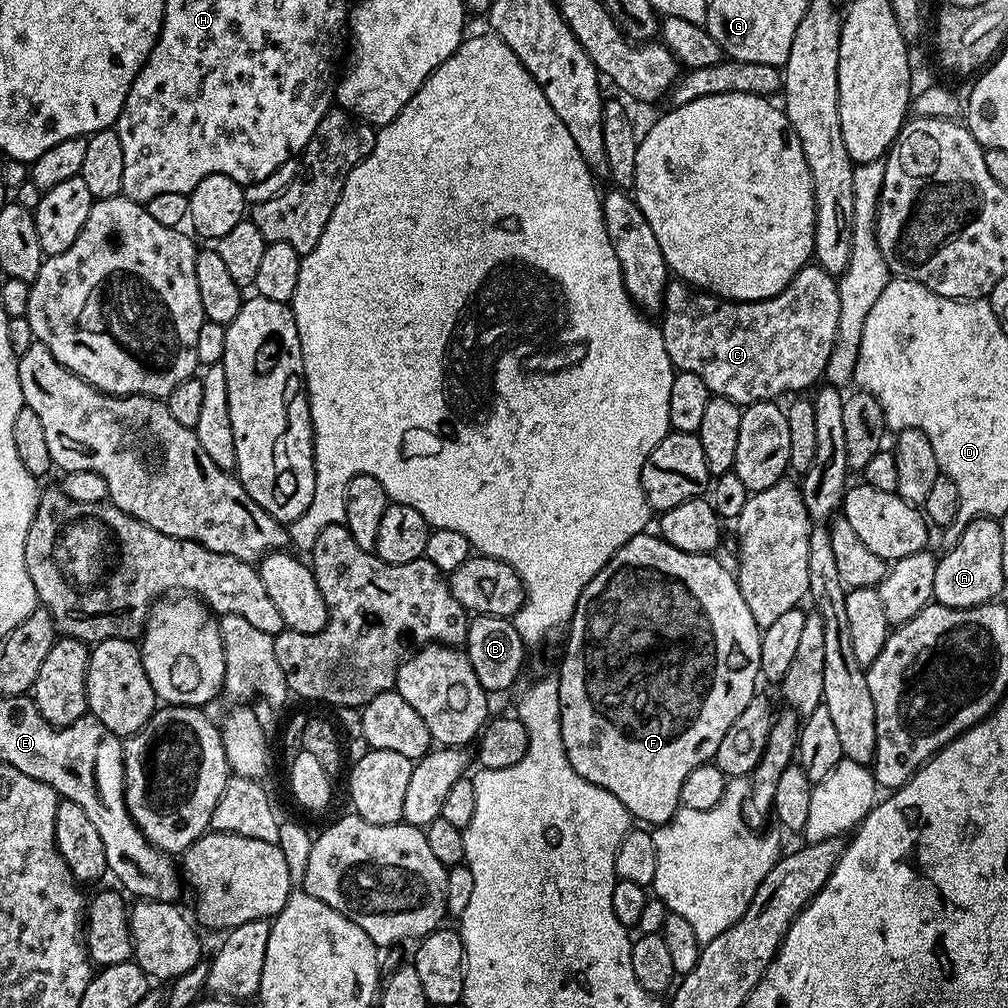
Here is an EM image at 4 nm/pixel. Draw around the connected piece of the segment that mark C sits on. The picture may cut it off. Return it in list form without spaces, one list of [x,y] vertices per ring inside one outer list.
[[[809,262],[777,296],[740,303],[722,302],[721,297],[711,292],[699,291],[691,284],[672,282],[664,292],[663,316],[664,321],[659,321],[658,327],[673,369],[698,374],[712,396],[725,396],[741,406],[760,400],[775,401],[783,392],[803,393],[800,392],[803,388],[811,389],[817,383],[815,380],[823,377],[838,337],[838,280],[819,264]]]

